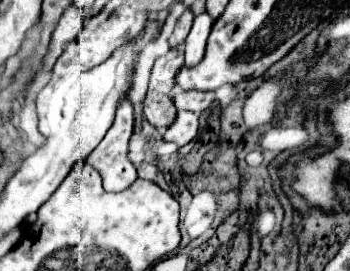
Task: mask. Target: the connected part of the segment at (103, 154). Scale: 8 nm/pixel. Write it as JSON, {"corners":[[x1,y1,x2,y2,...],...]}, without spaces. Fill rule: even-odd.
{"corners":[[124,97,116,107,116,117,106,137,100,141,98,151,92,151,84,161,92,165,102,175,102,185,106,191,124,191,136,181,136,169,126,159,128,141,132,137,134,113,132,103]]}

